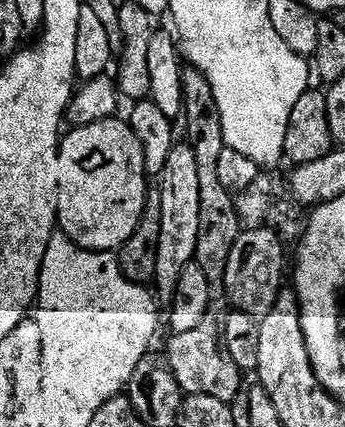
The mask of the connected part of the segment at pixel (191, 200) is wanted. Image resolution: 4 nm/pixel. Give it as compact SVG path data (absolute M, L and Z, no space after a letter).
M174 145L161 182L162 223L160 244L156 248L156 286L170 296L177 290L178 278L186 265L195 261L194 253L200 236L200 168L197 167L193 145Z

